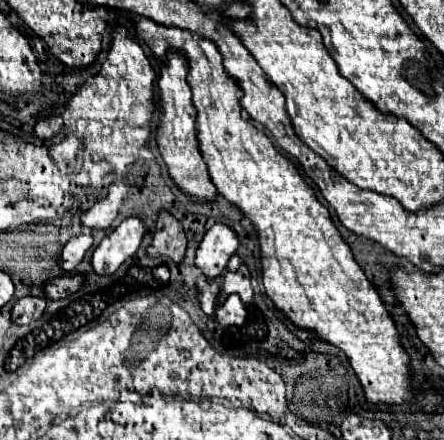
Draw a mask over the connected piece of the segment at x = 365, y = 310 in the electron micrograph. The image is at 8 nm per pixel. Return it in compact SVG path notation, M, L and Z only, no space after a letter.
M143 19L143 27L139 29L139 37L151 47L151 51L165 61L167 47L183 49L189 57L189 85L193 93L193 105L197 109L197 139L199 151L207 161L209 175L217 187L217 191L237 205L257 227L259 245L261 245L261 269L263 269L263 285L265 293L273 299L273 303L297 325L305 329L313 329L321 339L331 341L343 353L347 353L369 403L385 403L385 405L401 405L411 399L409 395L409 357L399 343L399 333L391 315L387 313L383 301L379 299L375 287L365 277L363 269L353 259L349 245L341 239L337 227L331 221L329 209L319 203L311 185L301 179L293 161L281 155L271 139L259 131L253 123L245 121L241 115L239 97L241 91L237 83L225 73L221 55L213 41L201 39L189 31L181 31L177 27L153 27L151 19Z

